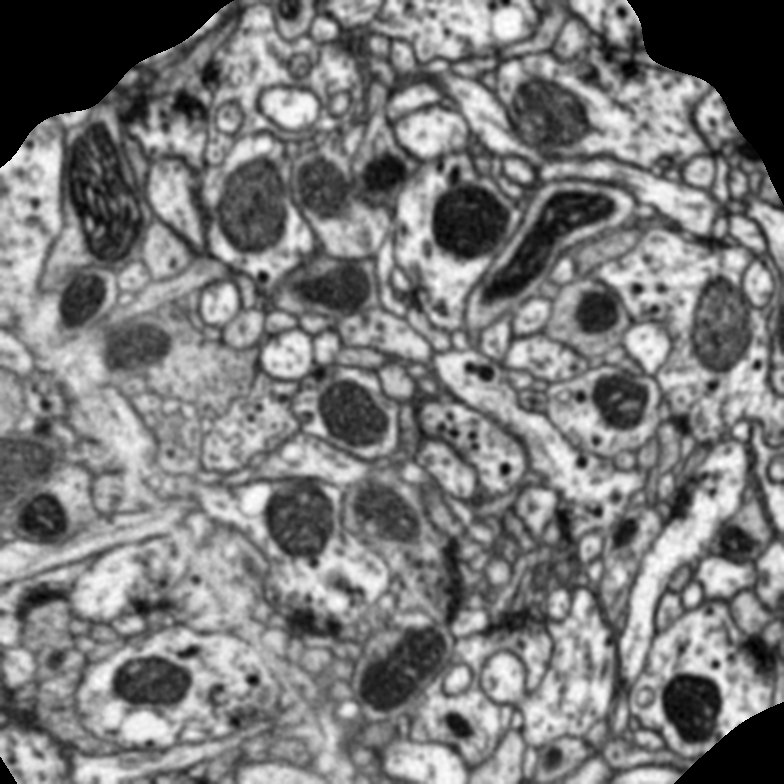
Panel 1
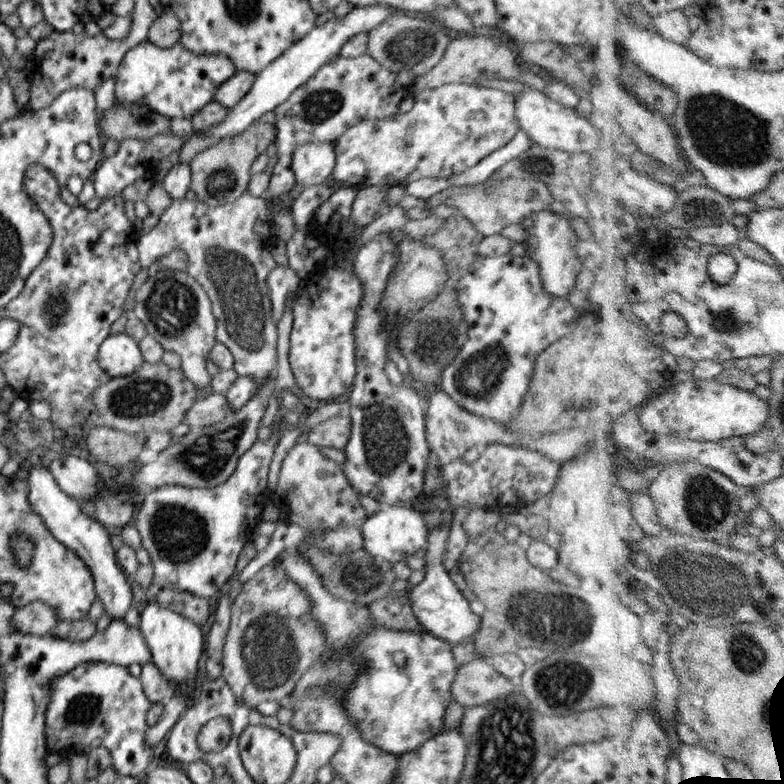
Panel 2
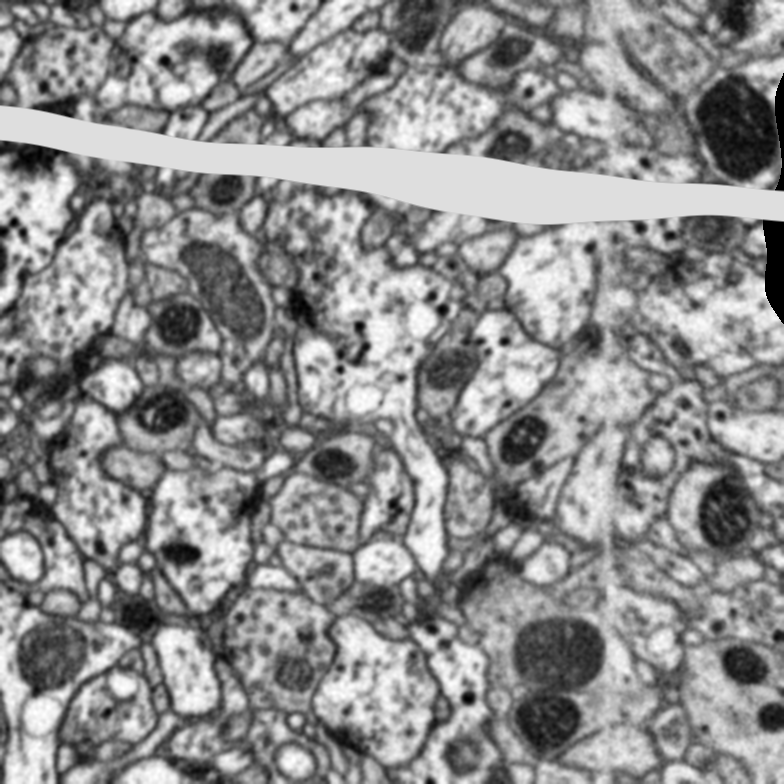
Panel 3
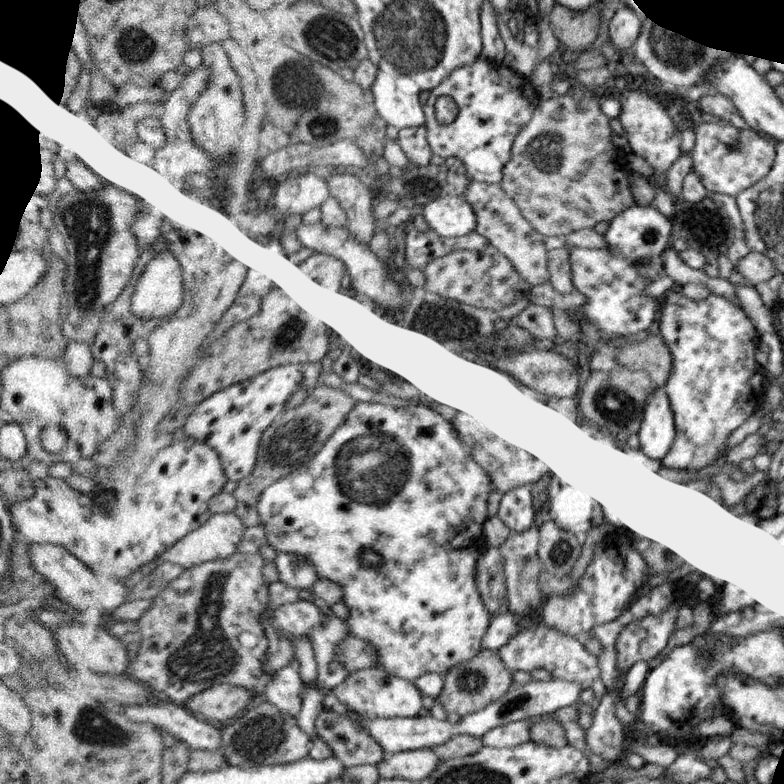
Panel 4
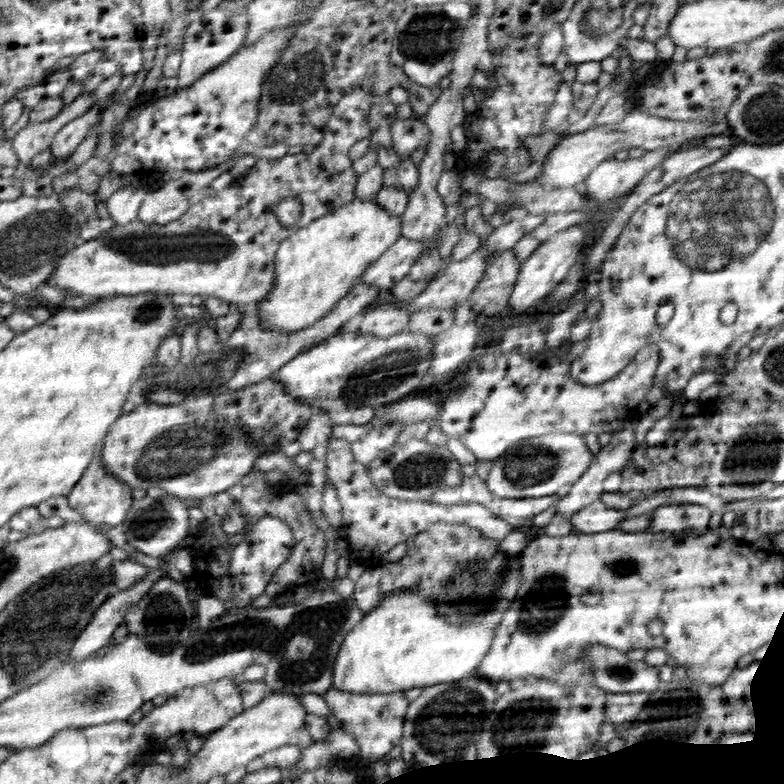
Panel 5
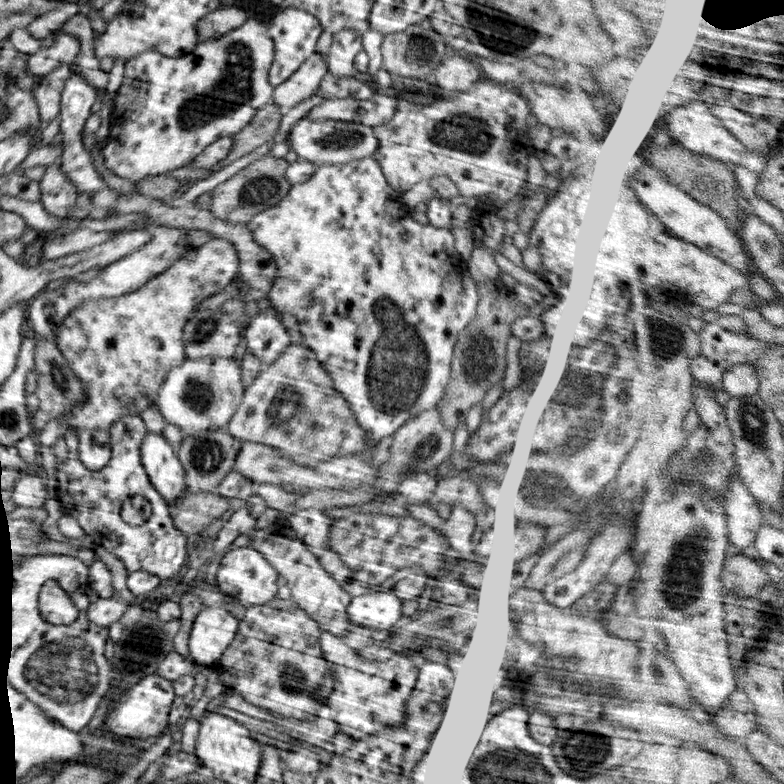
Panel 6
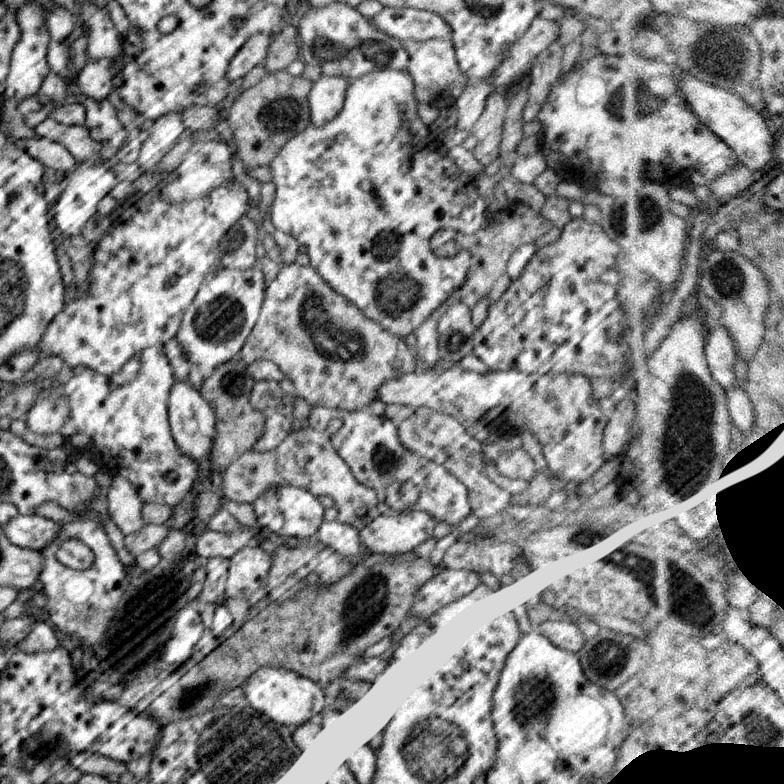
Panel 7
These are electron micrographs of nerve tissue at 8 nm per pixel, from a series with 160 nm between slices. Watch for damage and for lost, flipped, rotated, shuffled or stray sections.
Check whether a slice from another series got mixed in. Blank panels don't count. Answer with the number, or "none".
5

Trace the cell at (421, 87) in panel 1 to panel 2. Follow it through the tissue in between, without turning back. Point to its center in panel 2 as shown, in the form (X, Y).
(29, 664)

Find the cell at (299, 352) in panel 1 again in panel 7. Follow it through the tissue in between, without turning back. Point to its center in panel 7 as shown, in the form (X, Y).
(399, 534)

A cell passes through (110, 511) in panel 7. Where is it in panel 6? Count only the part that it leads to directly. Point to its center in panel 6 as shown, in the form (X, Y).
(119, 574)

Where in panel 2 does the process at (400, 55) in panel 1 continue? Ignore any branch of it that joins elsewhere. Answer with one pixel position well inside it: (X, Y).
(157, 689)

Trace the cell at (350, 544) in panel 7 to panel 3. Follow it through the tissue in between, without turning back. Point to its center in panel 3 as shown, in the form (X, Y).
(379, 701)

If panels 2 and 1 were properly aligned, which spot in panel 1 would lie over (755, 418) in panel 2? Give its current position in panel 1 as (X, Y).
(59, 620)

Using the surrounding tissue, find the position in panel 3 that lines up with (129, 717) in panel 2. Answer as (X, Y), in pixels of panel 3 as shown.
(136, 714)

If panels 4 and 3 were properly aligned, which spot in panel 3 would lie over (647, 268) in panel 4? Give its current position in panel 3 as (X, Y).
(179, 563)

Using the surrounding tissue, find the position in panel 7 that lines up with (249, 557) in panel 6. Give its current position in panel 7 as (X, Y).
(278, 476)

